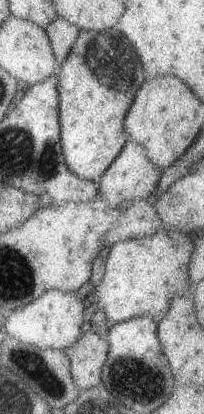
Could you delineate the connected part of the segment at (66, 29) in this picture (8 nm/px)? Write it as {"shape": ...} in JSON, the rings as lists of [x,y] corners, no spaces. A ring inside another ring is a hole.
{"shape":[[[58,16],[42,29],[49,39],[57,68],[60,68],[77,38],[79,32],[77,25]]]}

